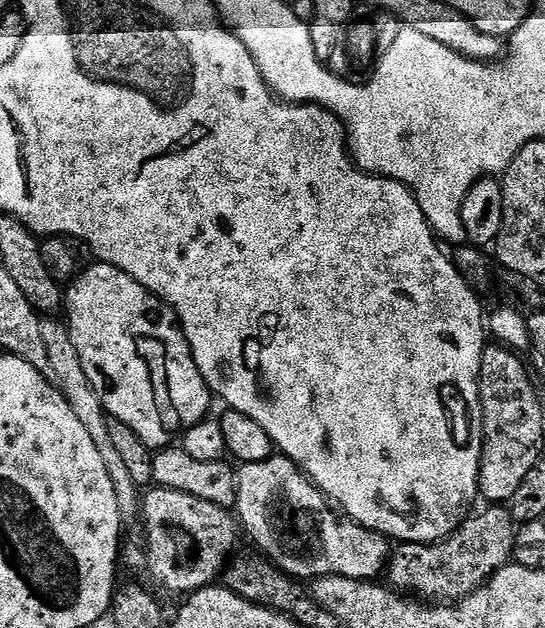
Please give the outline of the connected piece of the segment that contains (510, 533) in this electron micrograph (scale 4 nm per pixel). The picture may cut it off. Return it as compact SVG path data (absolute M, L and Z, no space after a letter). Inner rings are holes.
M500 505L485 508L481 515L465 518L439 543L400 543L386 564L387 582L397 592L411 593L424 601L459 601L477 591L497 569L508 566L518 530L511 510Z

